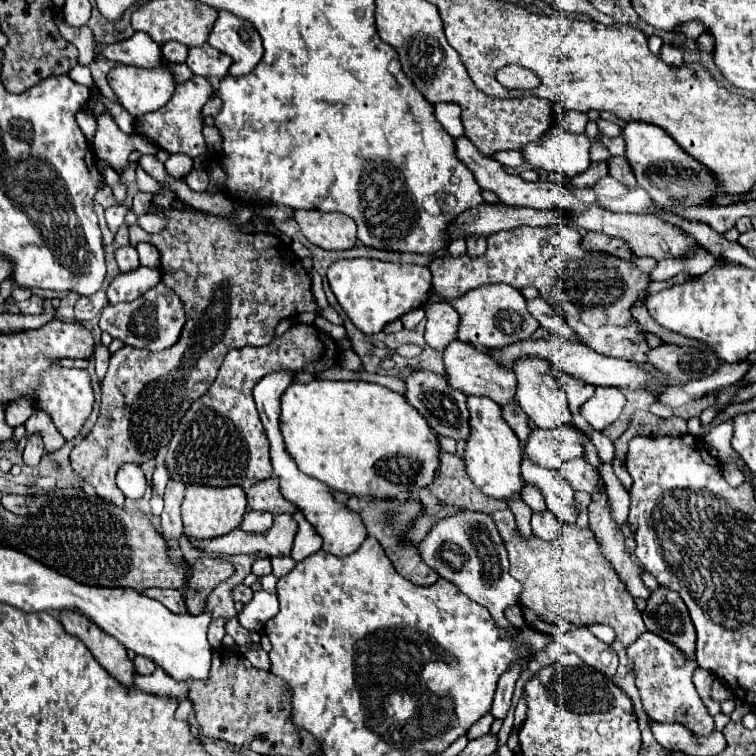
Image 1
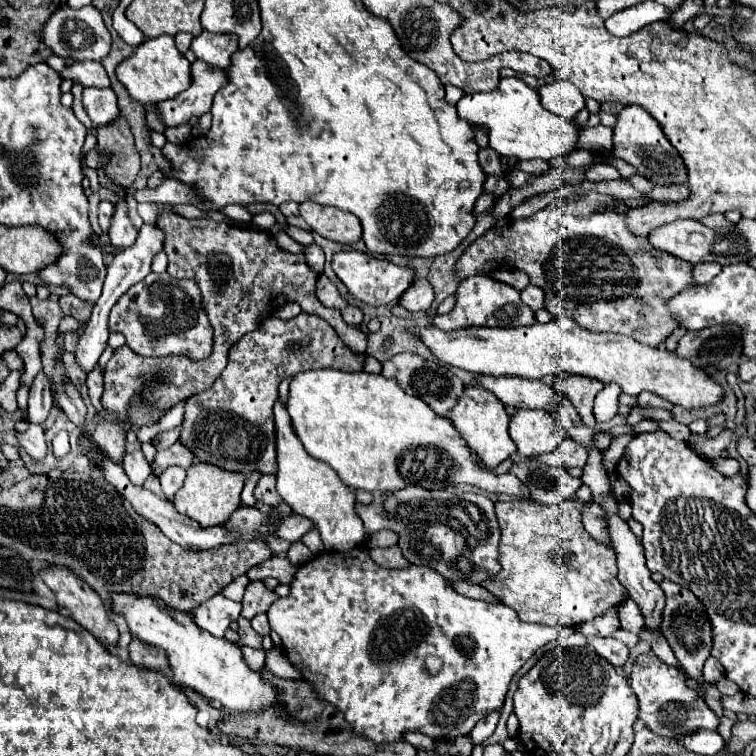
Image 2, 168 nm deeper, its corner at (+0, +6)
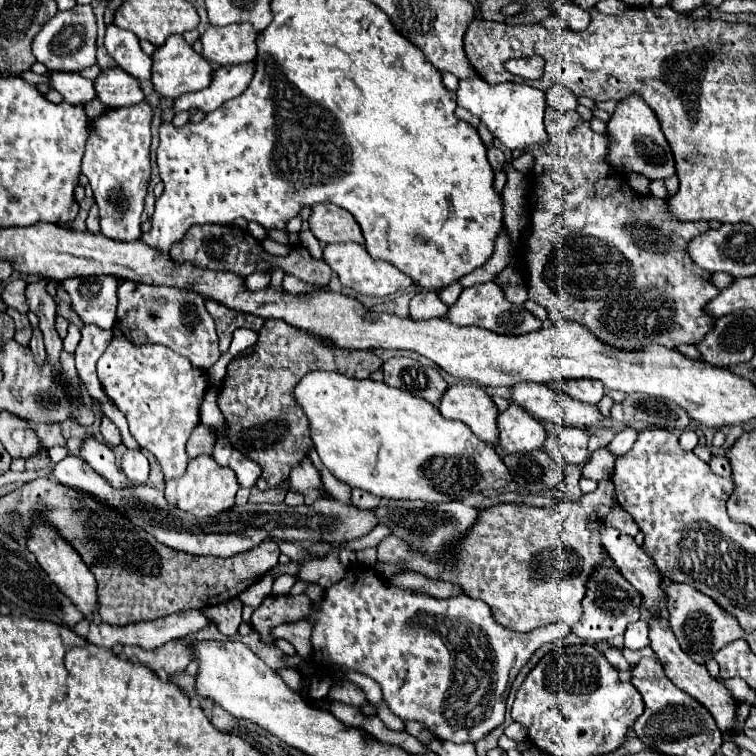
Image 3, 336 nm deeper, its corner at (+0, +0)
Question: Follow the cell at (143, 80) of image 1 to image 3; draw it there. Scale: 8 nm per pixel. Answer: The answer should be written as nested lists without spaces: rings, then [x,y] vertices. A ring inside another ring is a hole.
[[[179,34],[169,36],[167,44],[157,48],[157,54],[153,54],[153,84],[163,98],[179,98],[181,94],[207,88],[211,84],[211,78],[213,78],[211,62],[205,60],[203,54],[195,52]]]

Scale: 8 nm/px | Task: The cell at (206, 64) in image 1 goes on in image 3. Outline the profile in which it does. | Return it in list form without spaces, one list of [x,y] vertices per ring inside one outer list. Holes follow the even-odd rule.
[[[229,24],[209,26],[201,36],[203,56],[215,66],[251,62],[257,56],[257,32],[253,24]]]

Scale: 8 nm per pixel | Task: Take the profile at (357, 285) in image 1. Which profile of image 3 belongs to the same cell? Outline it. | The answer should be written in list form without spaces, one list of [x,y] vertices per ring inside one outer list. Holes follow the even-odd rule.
[[[327,244],[323,248],[323,260],[339,276],[341,284],[367,296],[389,296],[411,286],[411,278],[387,260],[373,260],[363,244]]]

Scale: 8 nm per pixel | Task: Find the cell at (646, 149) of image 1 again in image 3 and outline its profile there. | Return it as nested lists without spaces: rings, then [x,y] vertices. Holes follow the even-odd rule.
[[[629,94],[617,102],[617,108],[607,124],[609,136],[609,162],[623,172],[639,172],[649,180],[665,180],[675,174],[675,160],[671,158],[671,148],[661,132],[659,120],[655,112],[645,104],[645,100],[637,94]]]

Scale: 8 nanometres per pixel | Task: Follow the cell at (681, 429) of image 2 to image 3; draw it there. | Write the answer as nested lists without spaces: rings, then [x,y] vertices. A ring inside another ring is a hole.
[[[625,428],[625,430],[621,430],[621,432],[607,444],[607,450],[609,450],[613,456],[625,456],[625,454],[631,450],[635,438],[637,438],[637,432],[635,432],[633,428]]]

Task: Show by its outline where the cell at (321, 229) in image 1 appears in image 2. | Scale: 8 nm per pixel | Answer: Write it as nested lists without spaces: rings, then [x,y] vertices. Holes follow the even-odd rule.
[[[303,202],[299,214],[309,228],[327,240],[339,244],[355,244],[361,240],[361,224],[355,214],[339,210],[335,206],[319,206],[315,202]]]

